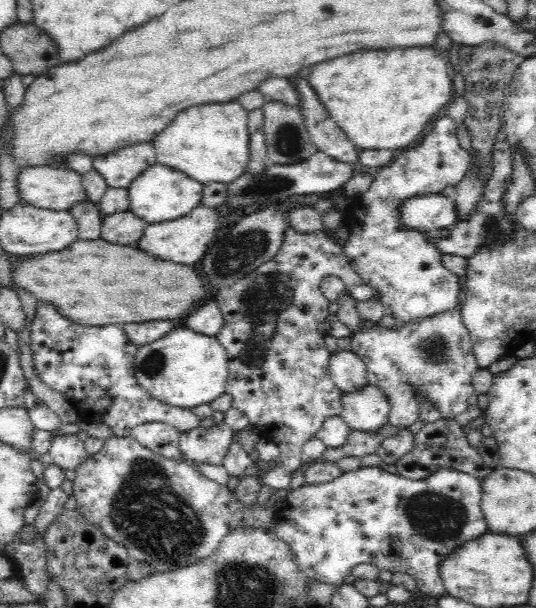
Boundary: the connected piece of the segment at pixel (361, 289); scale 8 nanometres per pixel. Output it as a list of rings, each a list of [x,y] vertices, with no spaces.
[[[287,224],[283,232],[282,246],[277,255],[259,265],[243,280],[231,285],[231,288],[219,290],[215,302],[223,314],[223,325],[216,338],[224,346],[229,359],[225,393],[231,397],[231,407],[241,411],[250,424],[261,426],[268,440],[275,442],[281,450],[279,460],[283,462],[282,467],[270,465],[261,474],[262,482],[277,491],[290,491],[290,473],[302,463],[301,447],[316,436],[325,418],[341,412],[342,392],[328,373],[331,353],[323,343],[327,335],[325,322],[331,314],[328,310],[330,302],[320,289],[321,281],[327,275],[339,277],[356,301],[375,299],[377,291],[359,279],[341,246],[335,243],[334,238],[328,237],[324,230],[297,232],[291,224]]]

